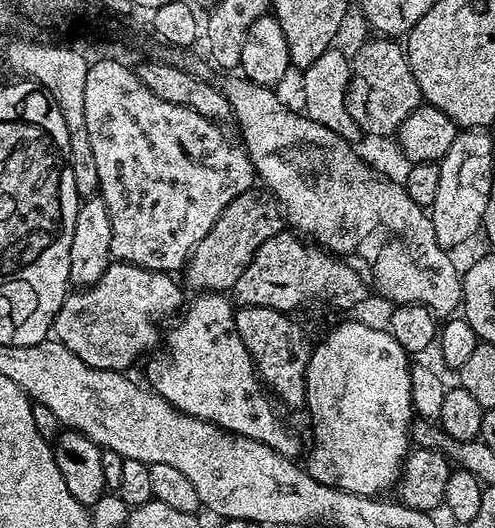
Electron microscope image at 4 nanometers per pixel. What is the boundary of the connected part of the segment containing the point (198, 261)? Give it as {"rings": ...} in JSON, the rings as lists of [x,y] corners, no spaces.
{"rings":[[[253,188],[236,197],[223,209],[222,216],[215,221],[214,228],[210,230],[195,246],[189,255],[188,261],[184,266],[186,272],[185,285],[194,288],[193,291],[203,293],[223,293],[231,291],[245,271],[246,265],[250,264],[250,260],[257,254],[258,248],[272,239],[274,235],[281,233],[284,228],[284,218],[279,203],[266,190]]]}

